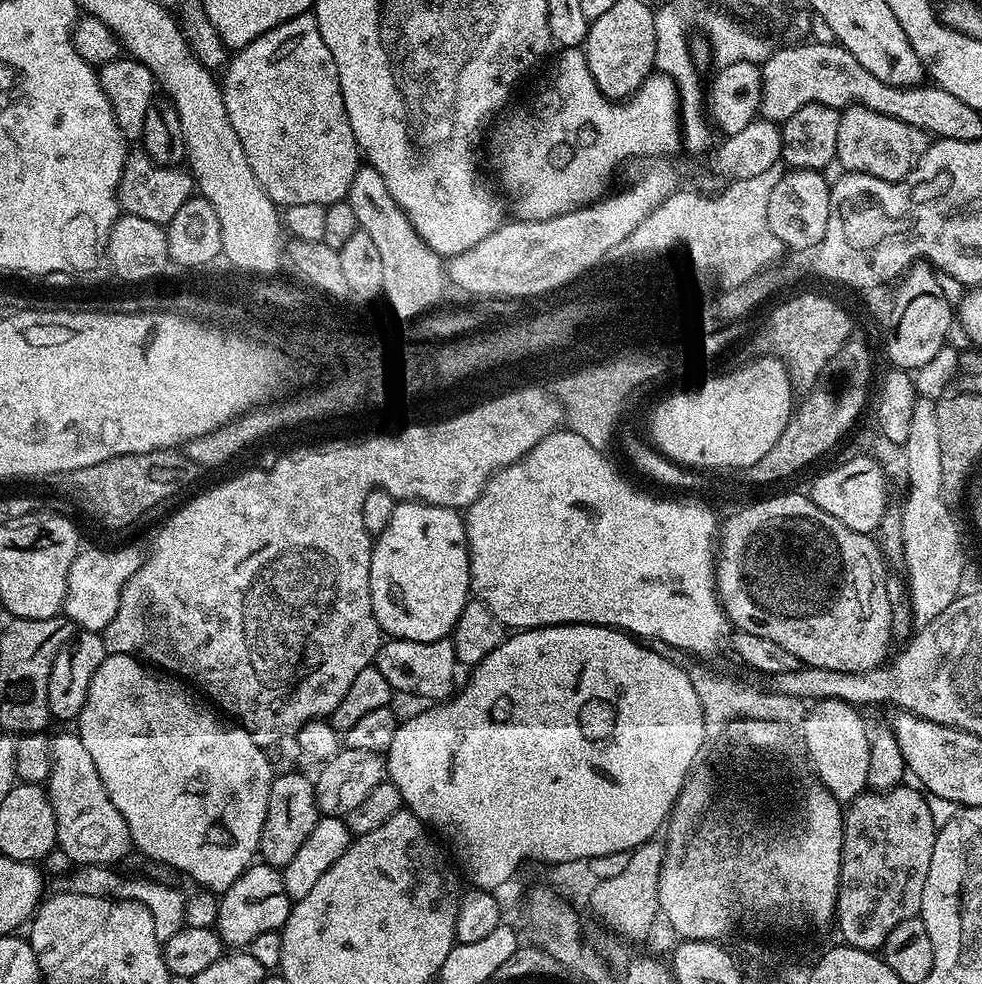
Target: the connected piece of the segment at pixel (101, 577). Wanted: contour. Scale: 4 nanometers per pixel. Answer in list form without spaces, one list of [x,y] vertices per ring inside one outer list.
[[[85,547],[74,558],[70,574],[66,578],[63,615],[67,616],[77,629],[103,633],[114,614],[118,614],[118,602],[124,583],[140,569],[141,559],[142,552],[136,548],[120,548],[117,552],[111,552],[108,548]]]

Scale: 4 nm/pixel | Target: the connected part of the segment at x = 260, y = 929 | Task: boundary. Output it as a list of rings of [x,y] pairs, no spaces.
[[[253,862],[219,897],[218,903],[214,927],[225,945],[240,950],[258,938],[258,934],[279,932],[288,920],[294,902],[286,894],[281,869],[271,868],[263,862]]]

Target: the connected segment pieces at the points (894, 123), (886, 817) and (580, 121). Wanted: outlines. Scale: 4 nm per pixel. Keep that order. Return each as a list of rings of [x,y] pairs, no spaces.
[[[852,104],[840,113],[836,160],[844,172],[870,174],[893,184],[906,179],[914,167],[912,136],[913,129],[898,118],[878,114],[878,110],[866,108],[861,104]]]
[[[903,784],[892,788],[888,793],[866,790],[845,811],[836,923],[838,922],[843,943],[847,947],[867,952],[879,951],[894,926],[919,915],[938,829],[932,822],[927,797],[908,787],[909,785]]]
[[[566,48],[559,53],[561,56],[552,64],[552,85],[537,98],[532,104],[529,112],[512,112],[500,124],[500,129],[496,132],[496,154],[498,156],[498,166],[500,176],[504,185],[508,186],[516,196],[516,216],[522,220],[549,220],[555,216],[561,216],[570,208],[579,208],[583,205],[593,203],[609,191],[608,183],[612,180],[616,168],[623,166],[627,160],[636,160],[639,156],[652,156],[648,158],[668,158],[671,152],[680,152],[681,145],[681,104],[680,95],[677,92],[676,84],[669,76],[661,74],[648,75],[641,85],[630,98],[623,102],[613,102],[604,96],[602,90],[596,85],[596,81],[591,76],[587,66],[587,58],[580,48]]]

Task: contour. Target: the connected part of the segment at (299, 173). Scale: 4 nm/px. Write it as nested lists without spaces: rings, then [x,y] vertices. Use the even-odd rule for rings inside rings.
[[[315,15],[295,16],[254,38],[254,42],[229,59],[222,75],[230,126],[234,126],[234,134],[238,134],[238,142],[242,142],[242,150],[246,150],[246,162],[250,162],[250,170],[254,170],[254,178],[258,178],[272,203],[287,209],[302,202],[327,206],[347,201],[350,182],[354,182],[354,174],[362,166],[362,153],[356,147],[354,130],[350,130],[350,118],[342,102],[334,54],[330,54],[326,42],[322,42]]]

